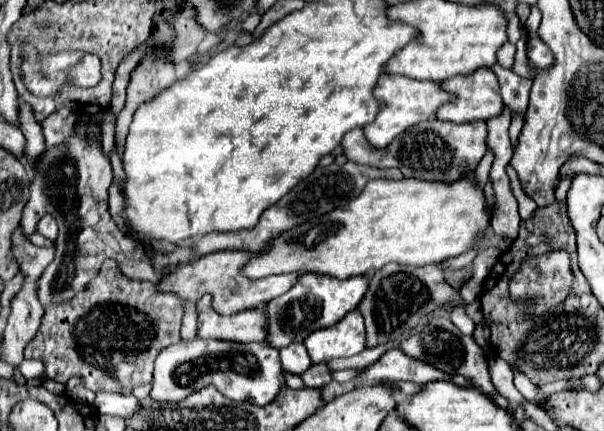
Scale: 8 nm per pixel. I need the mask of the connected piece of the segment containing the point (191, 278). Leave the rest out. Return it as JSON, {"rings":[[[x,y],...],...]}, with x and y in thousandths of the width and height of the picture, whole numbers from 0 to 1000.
{"rings":[[[353,585],[353,589],[333,594],[320,613],[293,617],[276,645],[267,650],[260,673],[283,677],[310,701],[326,701],[333,687],[346,682],[353,691],[353,715],[363,729],[392,729],[399,719],[429,715],[432,705],[449,701],[455,687],[465,687],[469,677],[482,673],[488,650],[495,645],[495,636],[488,631],[478,640],[442,640],[432,650],[416,650],[396,636],[402,626],[402,613],[409,613],[409,603],[416,603],[416,589],[409,585]]]}

